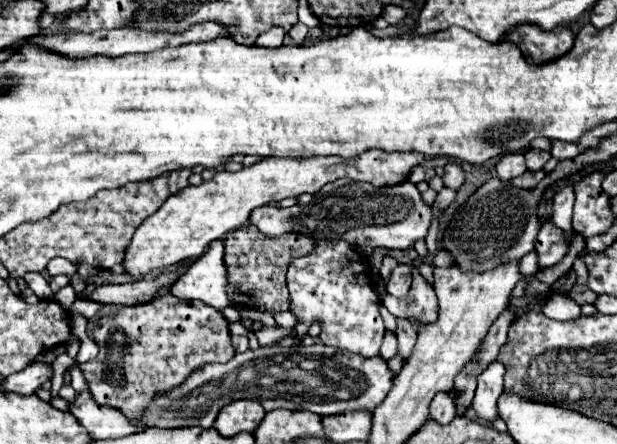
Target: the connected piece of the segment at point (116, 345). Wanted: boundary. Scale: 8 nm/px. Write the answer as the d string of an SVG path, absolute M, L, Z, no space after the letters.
M160 294L150 304L140 306L124 306L114 316L102 316L94 330L94 340L100 346L100 354L86 364L80 364L80 370L90 386L90 392L98 404L108 404L120 408L128 418L136 418L142 414L144 406L156 396L160 390L170 390L186 380L186 376L210 362L228 362L234 358L236 350L230 344L228 322L216 308L204 302L186 302L174 298L172 294Z

